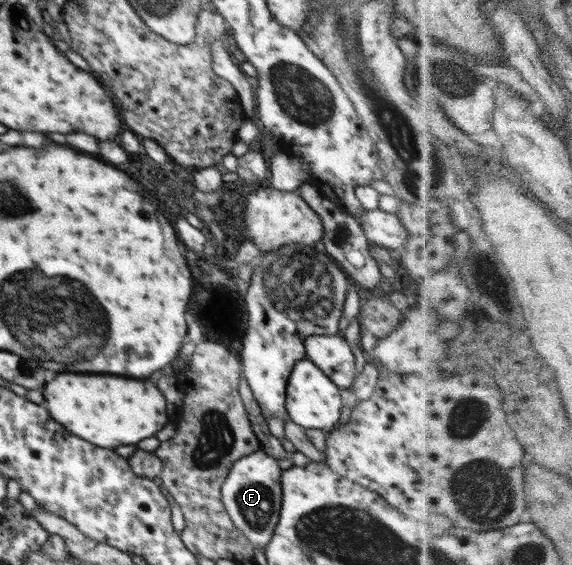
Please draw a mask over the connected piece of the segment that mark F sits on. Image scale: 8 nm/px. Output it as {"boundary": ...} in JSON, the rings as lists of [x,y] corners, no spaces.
{"boundary":[[[260,448],[236,460],[221,485],[221,496],[227,514],[254,548],[265,549],[278,523],[281,510],[282,472],[278,460],[269,457]]]}

